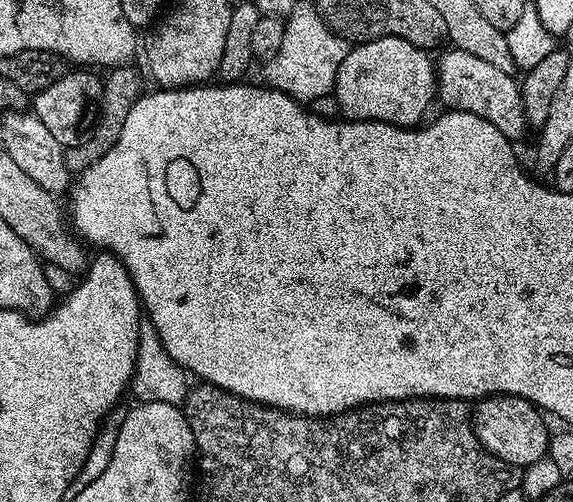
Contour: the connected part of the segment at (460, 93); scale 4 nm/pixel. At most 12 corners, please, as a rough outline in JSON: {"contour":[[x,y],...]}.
{"contour":[[472,52],[436,58],[437,101],[528,131],[522,87],[511,71]]}

